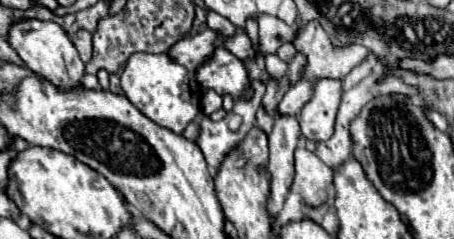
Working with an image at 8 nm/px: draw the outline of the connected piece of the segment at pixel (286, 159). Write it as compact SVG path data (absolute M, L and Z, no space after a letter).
M275 111L273 119L273 131L269 133L269 169L273 175L269 213L277 217L283 207L283 199L291 187L293 153L301 133L295 115L281 115L279 111Z

